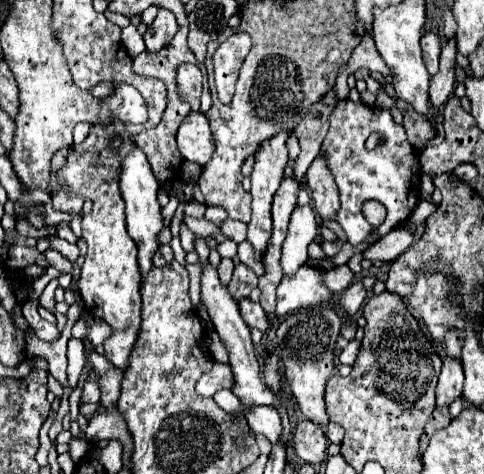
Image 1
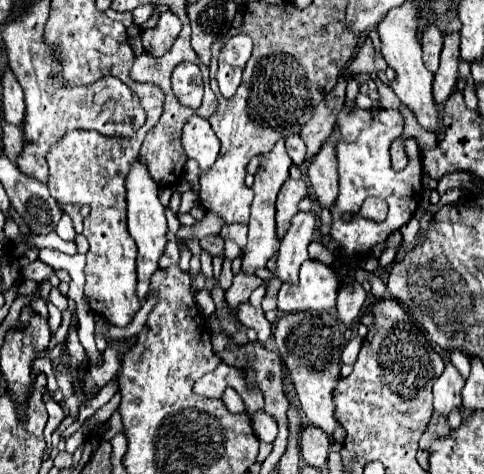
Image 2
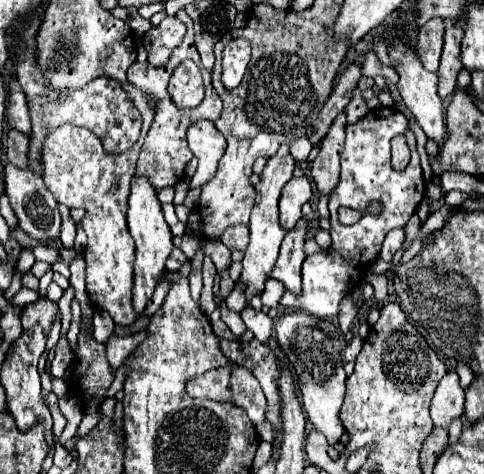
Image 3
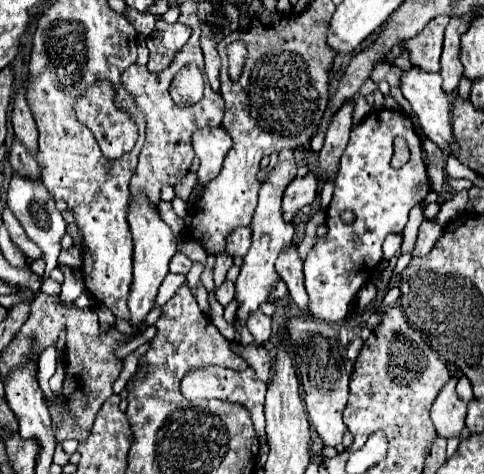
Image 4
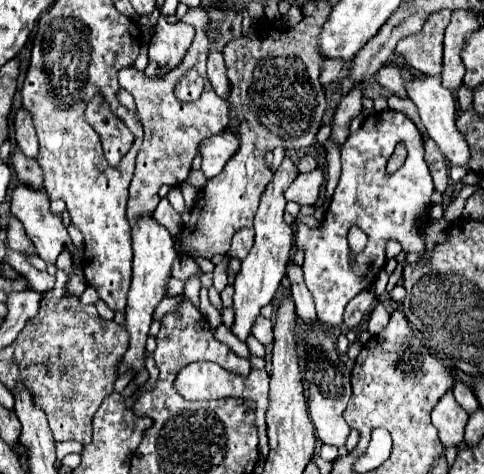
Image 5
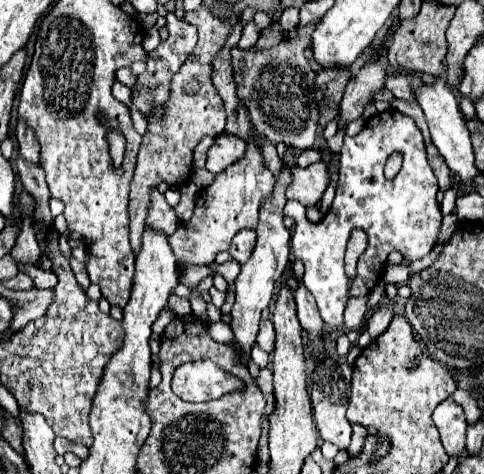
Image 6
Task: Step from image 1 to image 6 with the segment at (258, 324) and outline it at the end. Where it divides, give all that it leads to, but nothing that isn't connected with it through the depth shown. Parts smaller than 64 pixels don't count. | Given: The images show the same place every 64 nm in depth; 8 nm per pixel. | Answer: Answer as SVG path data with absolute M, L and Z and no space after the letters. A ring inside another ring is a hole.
M262 320L260 322L260 332L258 332L256 342L266 354L272 354L272 348L274 348L274 326L272 326L270 320Z

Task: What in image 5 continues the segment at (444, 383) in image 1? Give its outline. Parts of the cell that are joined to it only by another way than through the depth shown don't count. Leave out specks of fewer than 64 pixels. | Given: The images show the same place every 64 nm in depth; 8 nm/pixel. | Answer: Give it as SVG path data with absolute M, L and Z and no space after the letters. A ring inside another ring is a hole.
M446 392L446 396L442 396L442 400L432 410L432 424L438 428L444 448L462 446L466 422L468 422L468 414L454 400L452 392Z

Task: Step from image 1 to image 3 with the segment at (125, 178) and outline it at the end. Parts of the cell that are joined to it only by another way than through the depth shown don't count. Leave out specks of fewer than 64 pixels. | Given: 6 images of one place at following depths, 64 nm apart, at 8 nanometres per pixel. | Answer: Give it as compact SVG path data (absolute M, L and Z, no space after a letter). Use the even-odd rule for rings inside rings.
M132 178L132 190L128 198L128 230L136 242L136 260L134 260L134 290L132 290L132 308L136 316L142 316L146 304L150 302L162 274L166 272L166 260L174 248L172 232L162 216L162 206L156 198L154 188L146 178Z

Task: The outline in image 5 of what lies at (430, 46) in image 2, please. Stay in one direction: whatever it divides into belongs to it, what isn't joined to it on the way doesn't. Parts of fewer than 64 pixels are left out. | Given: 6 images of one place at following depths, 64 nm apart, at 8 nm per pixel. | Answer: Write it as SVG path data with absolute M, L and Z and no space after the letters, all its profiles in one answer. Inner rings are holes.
M432 12L424 22L424 28L416 36L408 36L396 44L394 56L410 64L414 70L426 76L442 74L442 50L444 50L444 30L448 26L452 12Z

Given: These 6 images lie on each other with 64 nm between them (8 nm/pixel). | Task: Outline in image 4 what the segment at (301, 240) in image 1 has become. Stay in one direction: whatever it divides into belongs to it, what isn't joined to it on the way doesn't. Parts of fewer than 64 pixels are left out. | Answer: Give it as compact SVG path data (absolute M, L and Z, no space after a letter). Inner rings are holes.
M294 246L286 248L280 254L280 260L276 260L276 272L288 284L288 292L290 292L294 304L306 316L310 316L310 312L308 312L308 292L304 288L304 278L302 278L302 260L298 258L298 252L296 252Z

